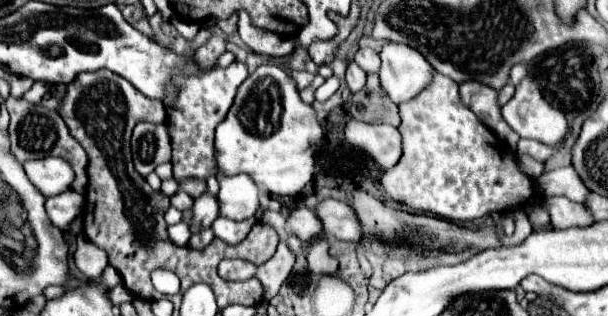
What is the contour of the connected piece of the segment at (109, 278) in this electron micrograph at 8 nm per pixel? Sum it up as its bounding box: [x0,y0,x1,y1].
[99,267,121,289]

